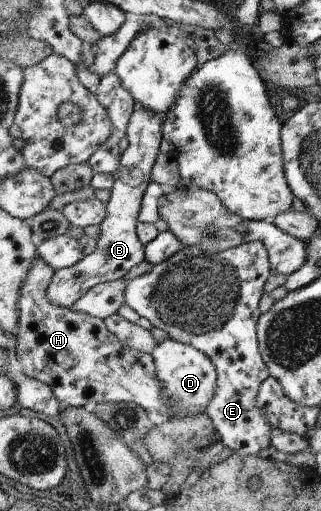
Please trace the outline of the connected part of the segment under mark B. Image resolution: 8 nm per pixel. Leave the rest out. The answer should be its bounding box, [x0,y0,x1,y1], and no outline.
[48,107,163,308]

